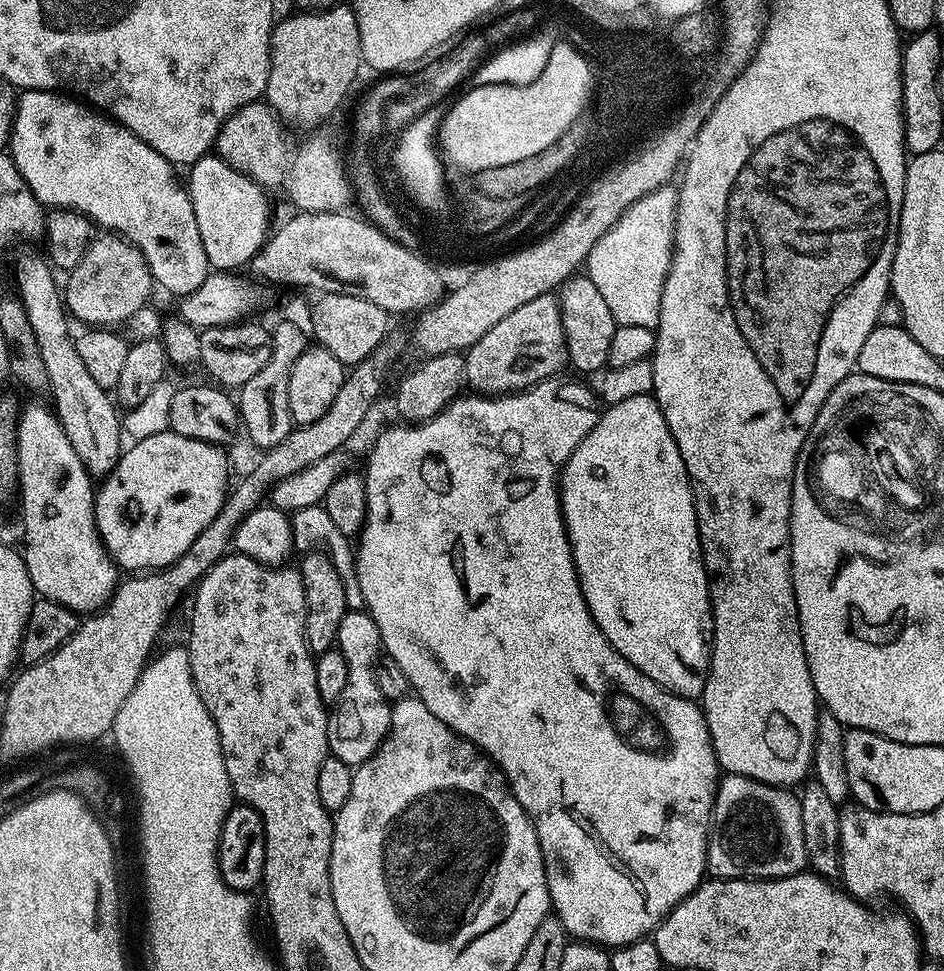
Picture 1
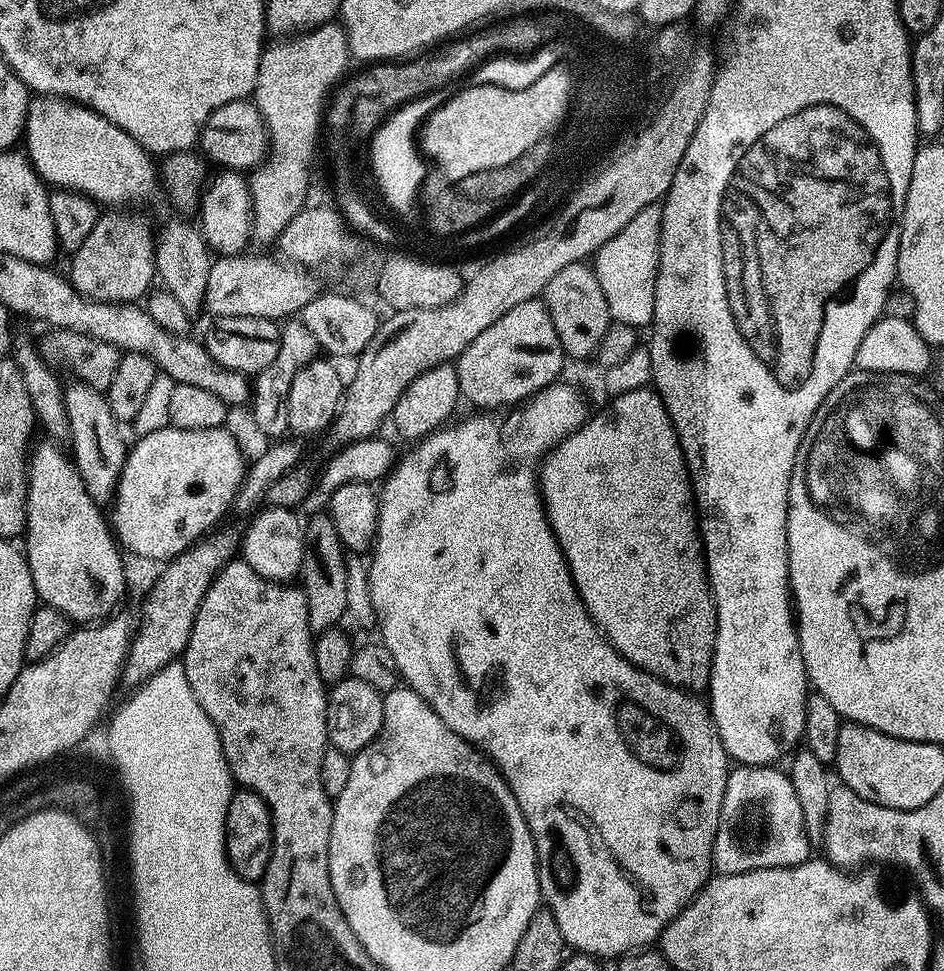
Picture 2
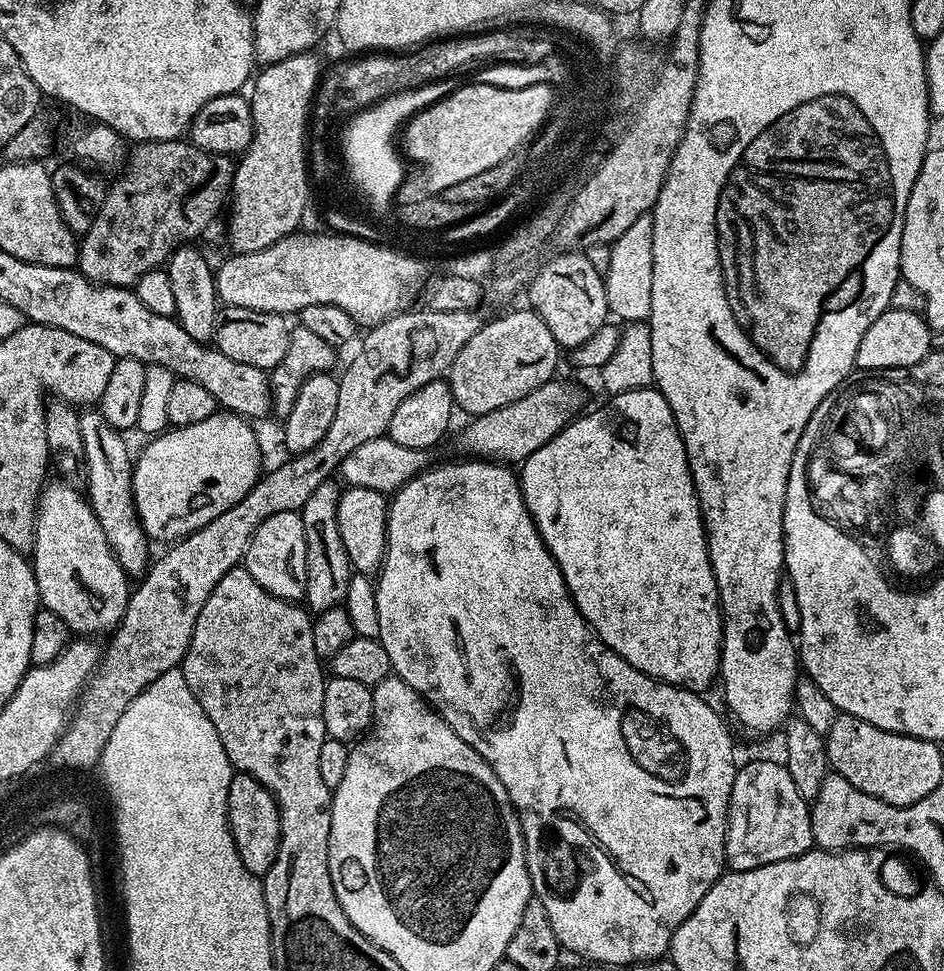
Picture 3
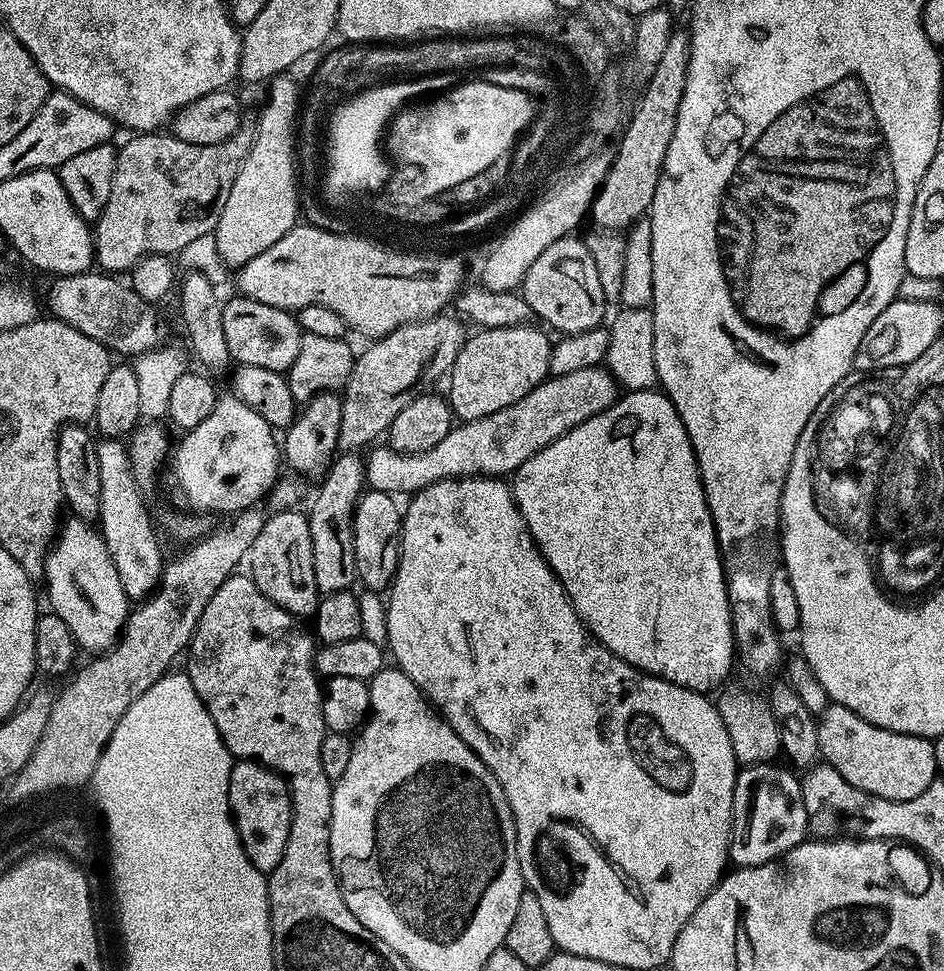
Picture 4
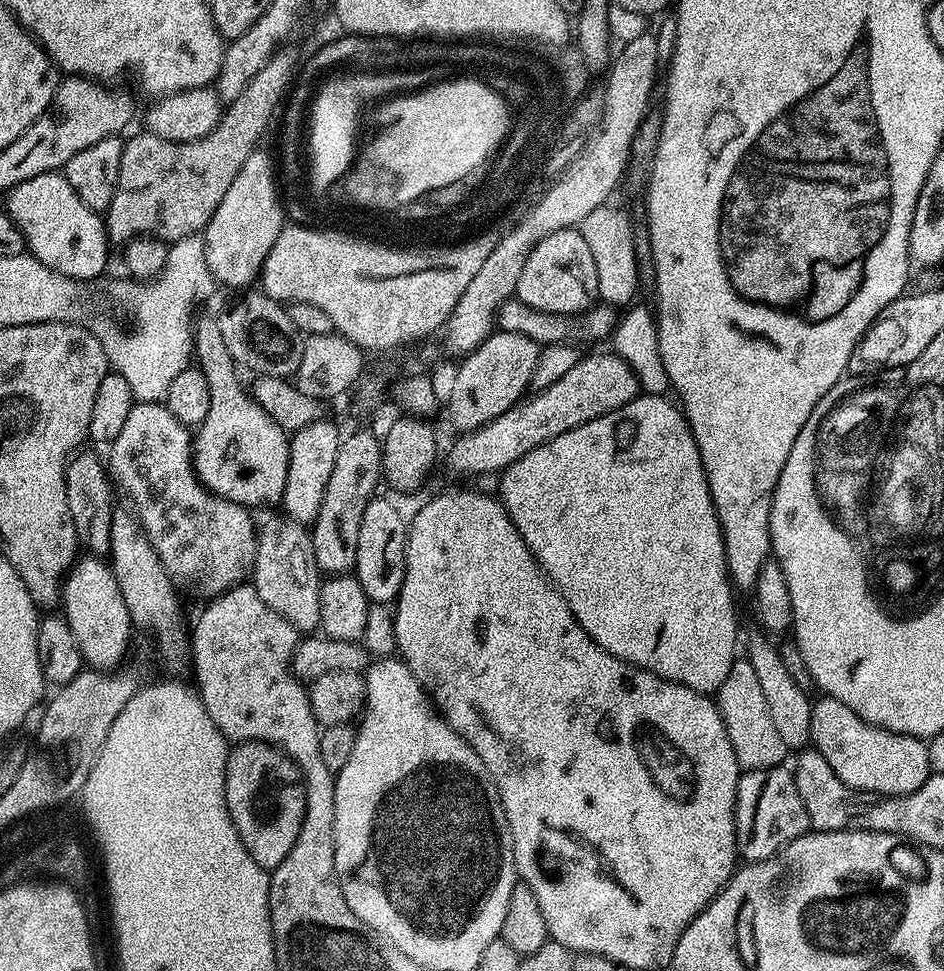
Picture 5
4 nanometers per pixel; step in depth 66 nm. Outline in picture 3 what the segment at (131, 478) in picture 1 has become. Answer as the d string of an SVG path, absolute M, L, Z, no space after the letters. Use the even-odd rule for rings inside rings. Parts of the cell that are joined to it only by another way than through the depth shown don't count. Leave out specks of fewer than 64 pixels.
M217 410L210 418L202 418L202 422L181 428L169 427L147 441L148 445L141 450L140 456L138 452L132 466L132 503L149 541L182 540L206 526L206 522L218 518L218 514L226 514L230 506L242 502L242 498L250 494L262 475L260 444L252 428L255 427L244 417Z

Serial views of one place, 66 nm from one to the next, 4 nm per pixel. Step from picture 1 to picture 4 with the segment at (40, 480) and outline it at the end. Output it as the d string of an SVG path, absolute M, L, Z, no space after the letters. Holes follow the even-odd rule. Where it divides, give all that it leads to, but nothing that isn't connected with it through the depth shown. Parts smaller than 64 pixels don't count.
M68 518L61 523L58 529L58 535L53 543L51 551L48 552L48 557L44 563L44 574L42 577L42 583L48 587L48 605L47 607L51 611L58 614L58 618L62 618L62 622L66 622L68 629L74 634L77 645L81 649L84 648L100 648L96 650L107 650L112 647L113 643L119 641L120 634L122 631L122 626L126 621L128 621L128 614L130 611L130 601L126 590L122 590L122 582L118 579L118 570L114 570L114 562L110 558L110 554L106 550L106 542L103 536L100 535L99 531L95 527L89 524L86 520L77 520L75 518Z

